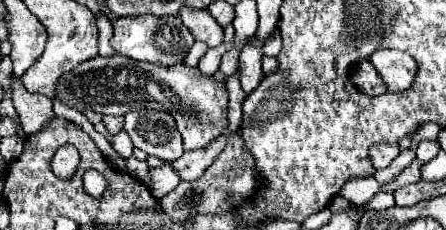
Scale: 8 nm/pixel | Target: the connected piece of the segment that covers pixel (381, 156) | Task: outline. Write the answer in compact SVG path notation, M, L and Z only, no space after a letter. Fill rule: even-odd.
M381 144L381 146L373 148L371 160L373 160L375 170L387 168L387 166L393 162L393 158L395 158L397 154L399 154L399 148L397 148L397 146L385 146L385 144Z

